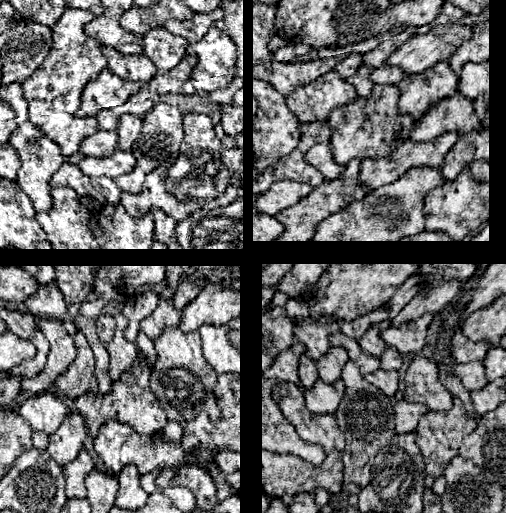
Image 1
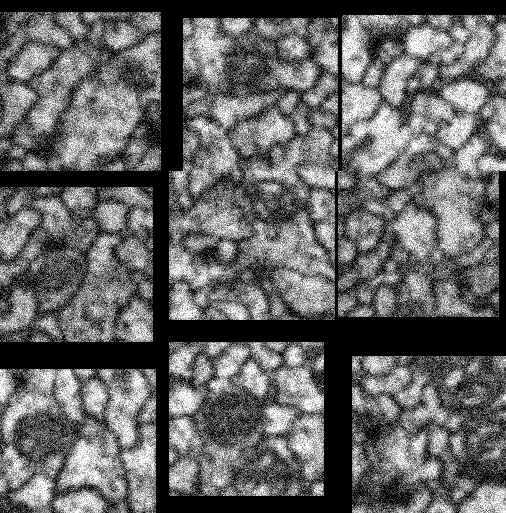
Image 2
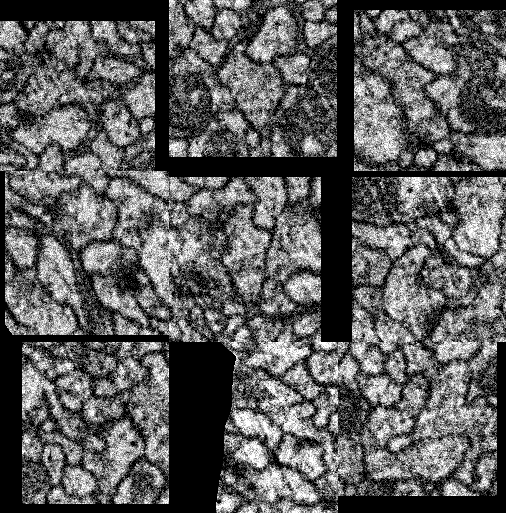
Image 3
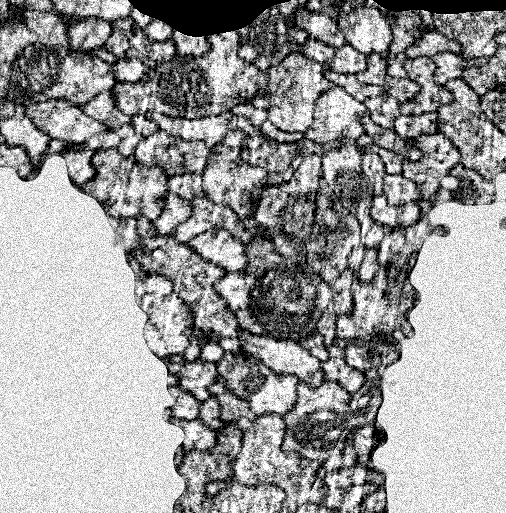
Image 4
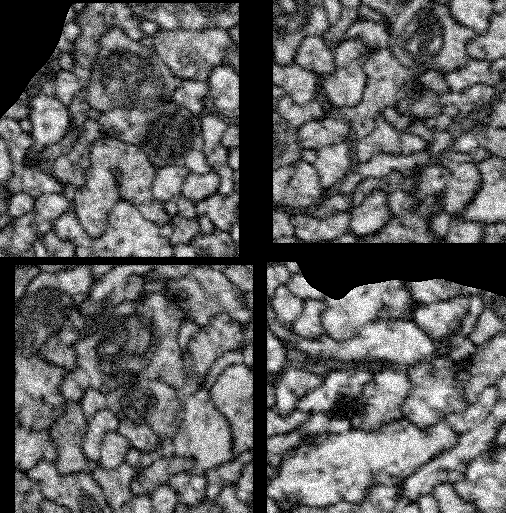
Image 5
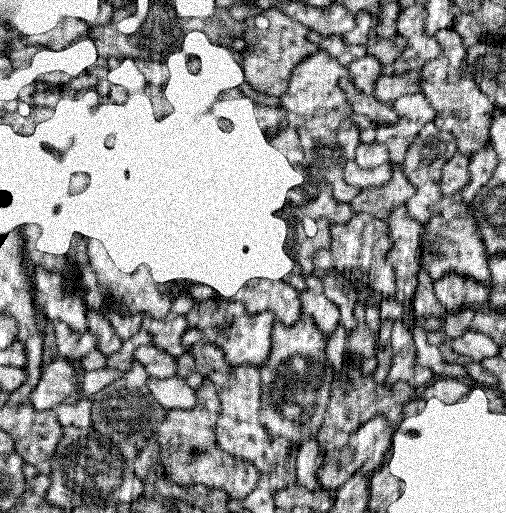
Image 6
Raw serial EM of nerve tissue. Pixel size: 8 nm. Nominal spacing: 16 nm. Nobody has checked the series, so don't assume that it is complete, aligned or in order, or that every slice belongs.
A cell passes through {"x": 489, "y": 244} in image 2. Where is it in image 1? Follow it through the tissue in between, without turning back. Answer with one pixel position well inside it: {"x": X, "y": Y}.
{"x": 225, "y": 96}

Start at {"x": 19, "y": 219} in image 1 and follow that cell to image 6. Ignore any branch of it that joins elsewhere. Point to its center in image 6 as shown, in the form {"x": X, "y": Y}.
{"x": 451, "y": 239}

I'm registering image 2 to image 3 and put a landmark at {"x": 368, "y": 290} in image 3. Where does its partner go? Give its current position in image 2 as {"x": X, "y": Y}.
{"x": 252, "y": 161}

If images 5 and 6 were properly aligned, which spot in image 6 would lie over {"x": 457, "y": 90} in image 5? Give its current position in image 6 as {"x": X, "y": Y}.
{"x": 338, "y": 312}

